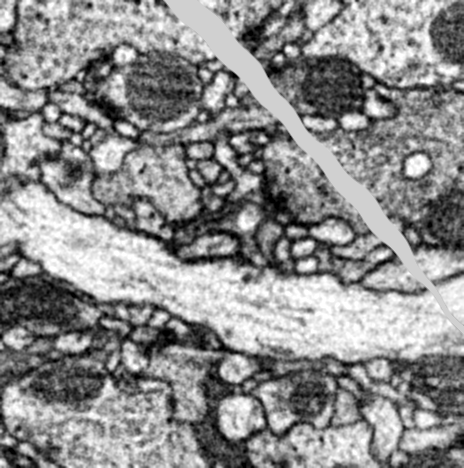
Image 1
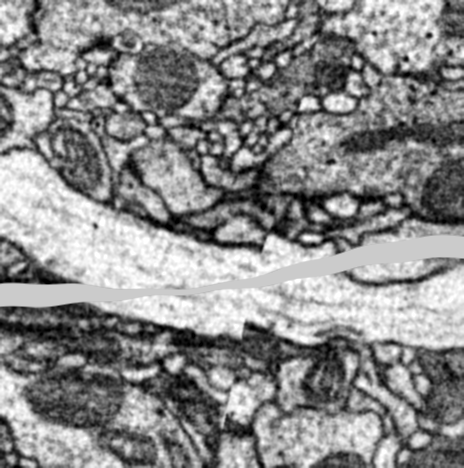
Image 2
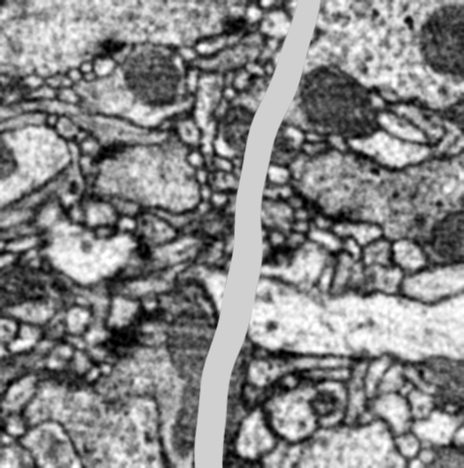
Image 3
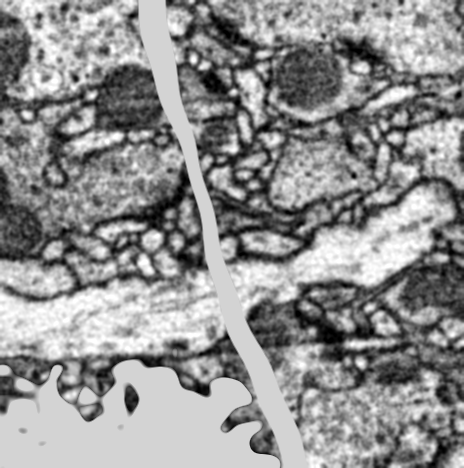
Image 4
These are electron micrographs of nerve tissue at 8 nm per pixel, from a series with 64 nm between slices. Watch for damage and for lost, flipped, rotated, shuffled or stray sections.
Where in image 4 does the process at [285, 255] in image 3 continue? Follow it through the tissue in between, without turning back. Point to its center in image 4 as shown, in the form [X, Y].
[171, 267]

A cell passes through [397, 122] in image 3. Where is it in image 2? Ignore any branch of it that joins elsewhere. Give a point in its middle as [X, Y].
[353, 83]

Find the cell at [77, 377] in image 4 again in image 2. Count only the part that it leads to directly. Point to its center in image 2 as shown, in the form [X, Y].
[388, 354]

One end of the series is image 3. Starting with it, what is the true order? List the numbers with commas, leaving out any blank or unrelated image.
3, 4, 1, 2

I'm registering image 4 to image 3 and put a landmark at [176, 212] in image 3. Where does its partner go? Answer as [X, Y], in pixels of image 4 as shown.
[293, 210]

